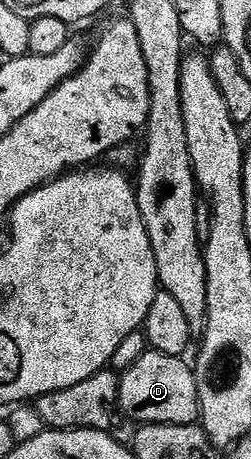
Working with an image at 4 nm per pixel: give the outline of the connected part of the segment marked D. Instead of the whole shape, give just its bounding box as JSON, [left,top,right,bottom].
[117,350,200,426]

